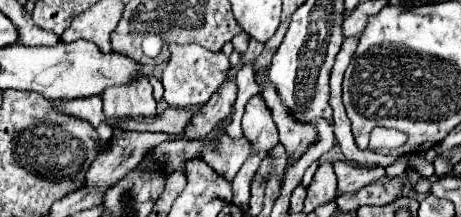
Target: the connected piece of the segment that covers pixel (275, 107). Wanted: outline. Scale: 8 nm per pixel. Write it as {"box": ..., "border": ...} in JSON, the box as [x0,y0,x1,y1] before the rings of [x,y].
{"box":[257,76,317,162],"border":[[[257,76],[257,84],[261,86],[261,96],[273,114],[279,130],[279,142],[285,146],[289,162],[299,160],[307,152],[307,148],[317,142],[317,130],[311,124],[297,122],[285,110],[285,104],[277,98],[277,90],[273,90],[273,84],[269,84],[265,76]]]}

